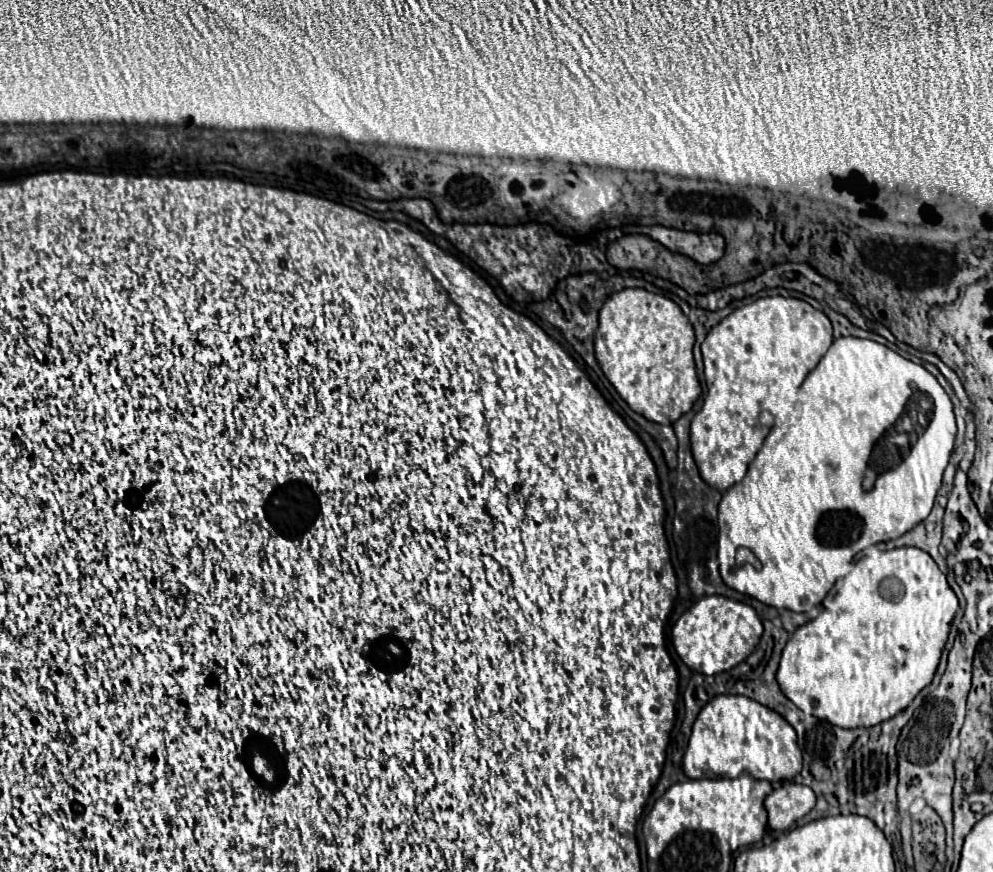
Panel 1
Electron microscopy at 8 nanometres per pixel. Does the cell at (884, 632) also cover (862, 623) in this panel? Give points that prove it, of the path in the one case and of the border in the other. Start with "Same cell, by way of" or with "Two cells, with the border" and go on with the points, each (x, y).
Same cell, by way of (881, 620)

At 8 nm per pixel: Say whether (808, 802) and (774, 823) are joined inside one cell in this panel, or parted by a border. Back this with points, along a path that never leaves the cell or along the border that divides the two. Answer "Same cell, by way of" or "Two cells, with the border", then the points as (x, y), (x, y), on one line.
Same cell, by way of (790, 813)

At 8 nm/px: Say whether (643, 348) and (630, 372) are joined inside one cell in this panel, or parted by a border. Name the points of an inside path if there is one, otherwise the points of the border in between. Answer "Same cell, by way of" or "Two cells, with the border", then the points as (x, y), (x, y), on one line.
Same cell, by way of (632, 361)

